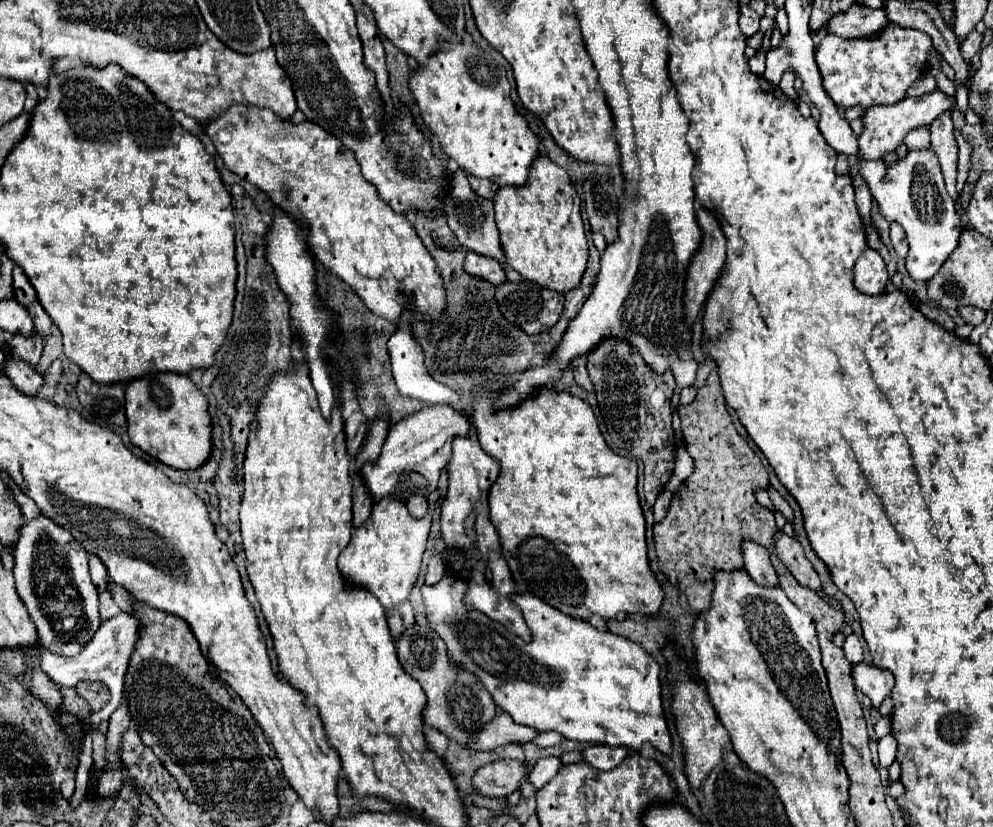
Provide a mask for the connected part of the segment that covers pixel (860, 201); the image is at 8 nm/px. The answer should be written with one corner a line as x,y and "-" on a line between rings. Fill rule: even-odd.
854,184
854,190
856,190
856,204
858,204
858,210
860,210
860,216
862,216
864,224
868,226
870,224
870,208
872,208
870,194
866,190
866,184

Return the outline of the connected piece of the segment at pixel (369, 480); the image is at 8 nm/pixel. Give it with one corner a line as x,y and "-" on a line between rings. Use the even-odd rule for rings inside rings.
430,406
414,412
412,416
402,418
398,424
394,424
388,432
388,438
382,446
382,452
376,462
366,462
360,470
362,482
366,482
370,496
374,502
392,496
400,498
402,502
412,494
428,496
436,490
436,482
440,478
440,472
444,470
446,462
450,460
450,448
452,448
452,436
464,436
468,434
468,418
450,406
-
404,472
416,472
426,478
424,486
416,486
414,478

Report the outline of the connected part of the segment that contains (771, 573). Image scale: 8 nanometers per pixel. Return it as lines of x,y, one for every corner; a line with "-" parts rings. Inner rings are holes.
742,542
742,554
744,554
744,568
754,582
758,584
778,582
776,570
770,562
770,554
766,554
764,546
758,546
754,542

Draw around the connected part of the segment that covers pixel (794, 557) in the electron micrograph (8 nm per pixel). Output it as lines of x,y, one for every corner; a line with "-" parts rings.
776,530
776,534
774,534
774,552
778,554
780,562
794,574
794,578
800,584
804,584
804,586
808,586
812,590
818,590
820,588
818,572
806,560
804,550
802,550
798,538
786,536
782,530

